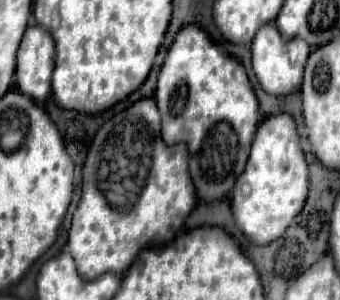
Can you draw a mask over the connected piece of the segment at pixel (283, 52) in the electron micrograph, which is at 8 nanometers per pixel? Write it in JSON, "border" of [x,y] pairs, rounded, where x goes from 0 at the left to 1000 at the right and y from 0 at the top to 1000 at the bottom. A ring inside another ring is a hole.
{"border":[[[782,80],[759,100],[735,160],[741,160],[741,233],[782,313],[841,320],[841,313],[871,307],[888,287],[894,220],[900,220],[900,200],[912,180],[912,153],[888,127],[859,127],[841,140],[841,133],[829,133],[829,120],[806,80]]]}

